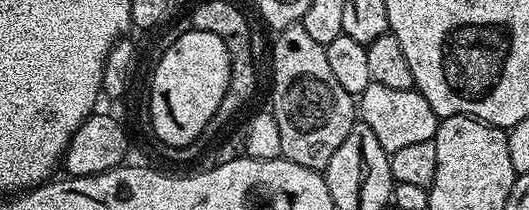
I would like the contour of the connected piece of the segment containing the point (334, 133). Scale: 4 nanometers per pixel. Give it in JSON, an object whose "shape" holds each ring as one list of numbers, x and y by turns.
{"shape":[[300,22,280,29,273,44,273,105,271,111,279,122,284,159,299,166,323,170,339,150,353,125,359,120,359,104,339,81,327,63,325,45,307,35]]}

